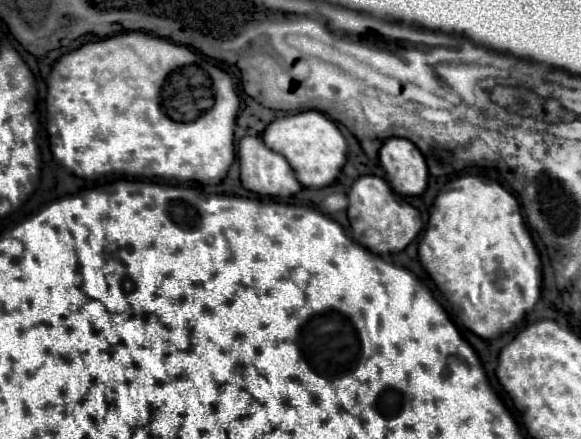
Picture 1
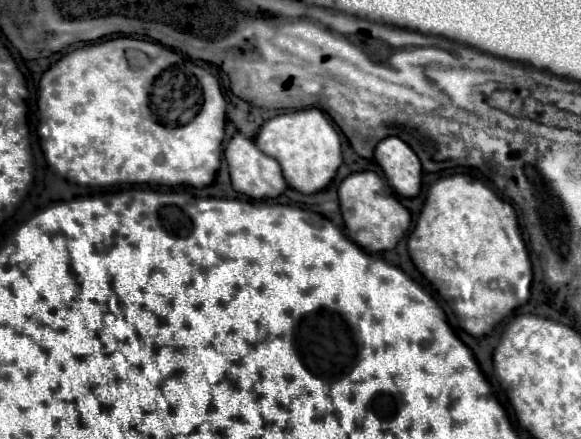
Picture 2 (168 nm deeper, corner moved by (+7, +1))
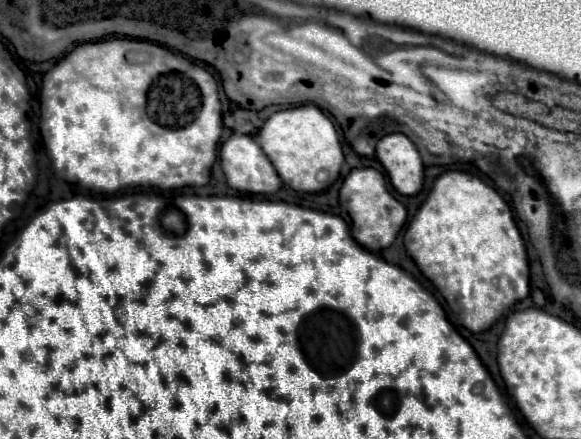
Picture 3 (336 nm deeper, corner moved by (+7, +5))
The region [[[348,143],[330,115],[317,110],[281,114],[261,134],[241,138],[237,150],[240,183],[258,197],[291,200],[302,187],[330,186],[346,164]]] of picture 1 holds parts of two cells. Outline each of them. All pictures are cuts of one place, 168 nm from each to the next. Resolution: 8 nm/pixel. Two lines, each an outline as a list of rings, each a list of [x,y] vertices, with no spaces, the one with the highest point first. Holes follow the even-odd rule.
[[[321,111],[281,114],[266,126],[261,137],[268,149],[286,158],[298,182],[305,188],[321,189],[330,186],[346,164],[348,143],[340,126],[332,121],[330,115]]]
[[[261,134],[247,135],[241,138],[237,150],[237,162],[240,167],[240,183],[258,197],[273,197],[276,200],[291,200],[294,194],[302,190],[301,183],[295,177],[294,170],[284,156],[276,154],[265,146]]]

